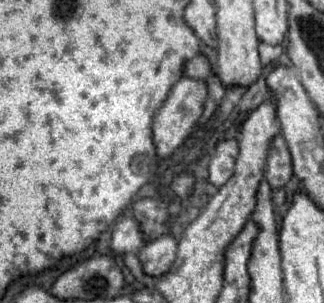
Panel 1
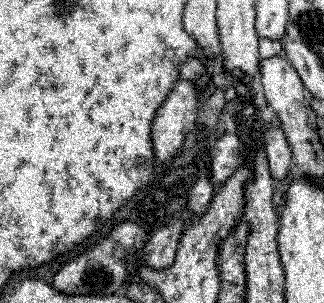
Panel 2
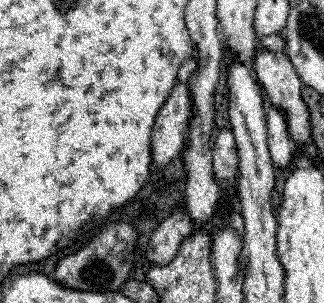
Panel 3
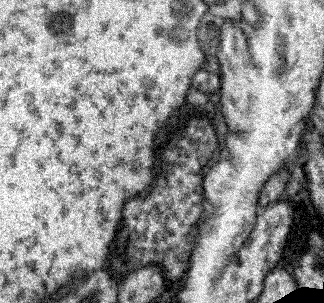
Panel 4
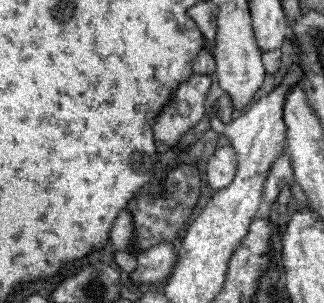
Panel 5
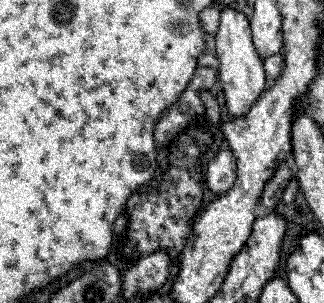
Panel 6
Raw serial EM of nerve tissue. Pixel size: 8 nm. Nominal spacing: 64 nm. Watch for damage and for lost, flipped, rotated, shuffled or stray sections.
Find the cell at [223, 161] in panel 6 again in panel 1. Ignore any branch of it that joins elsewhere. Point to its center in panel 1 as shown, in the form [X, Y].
[223, 162]

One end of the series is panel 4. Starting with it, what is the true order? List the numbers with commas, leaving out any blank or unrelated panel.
4, 6, 5, 1, 2, 3

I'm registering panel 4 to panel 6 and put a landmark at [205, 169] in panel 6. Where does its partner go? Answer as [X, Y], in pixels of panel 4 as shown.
[203, 176]

